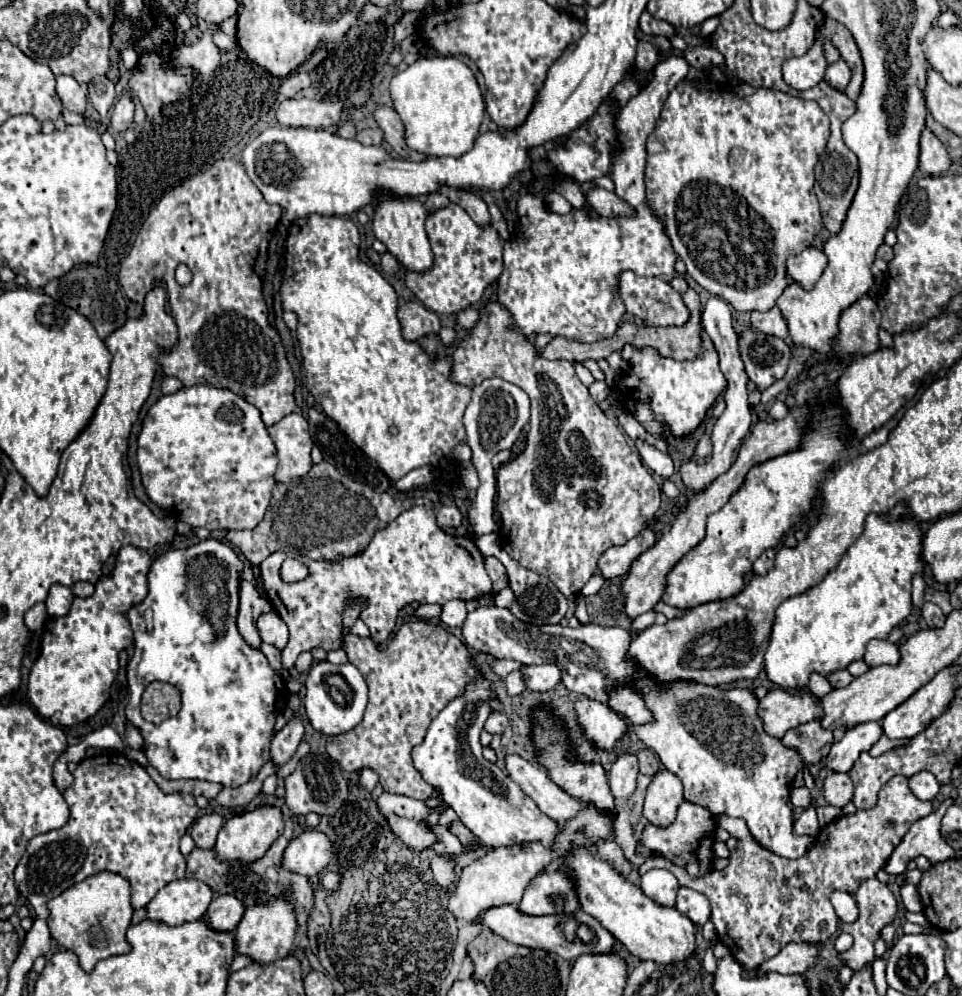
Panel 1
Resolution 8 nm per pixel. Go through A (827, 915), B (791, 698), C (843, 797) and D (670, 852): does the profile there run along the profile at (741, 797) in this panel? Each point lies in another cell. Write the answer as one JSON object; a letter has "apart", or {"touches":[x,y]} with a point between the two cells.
{"A":{"touches":[761,844]},"B":{"touches":[762,723]},"C":"apart","D":{"touches":[703,806]}}

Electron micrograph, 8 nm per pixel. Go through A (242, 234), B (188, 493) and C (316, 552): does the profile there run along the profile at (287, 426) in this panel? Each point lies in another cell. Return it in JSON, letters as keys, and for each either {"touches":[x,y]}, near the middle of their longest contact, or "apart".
{"A":{"touches":[282,418]},"B":{"touches":[276,453]},"C":{"touches":[297,477]}}

